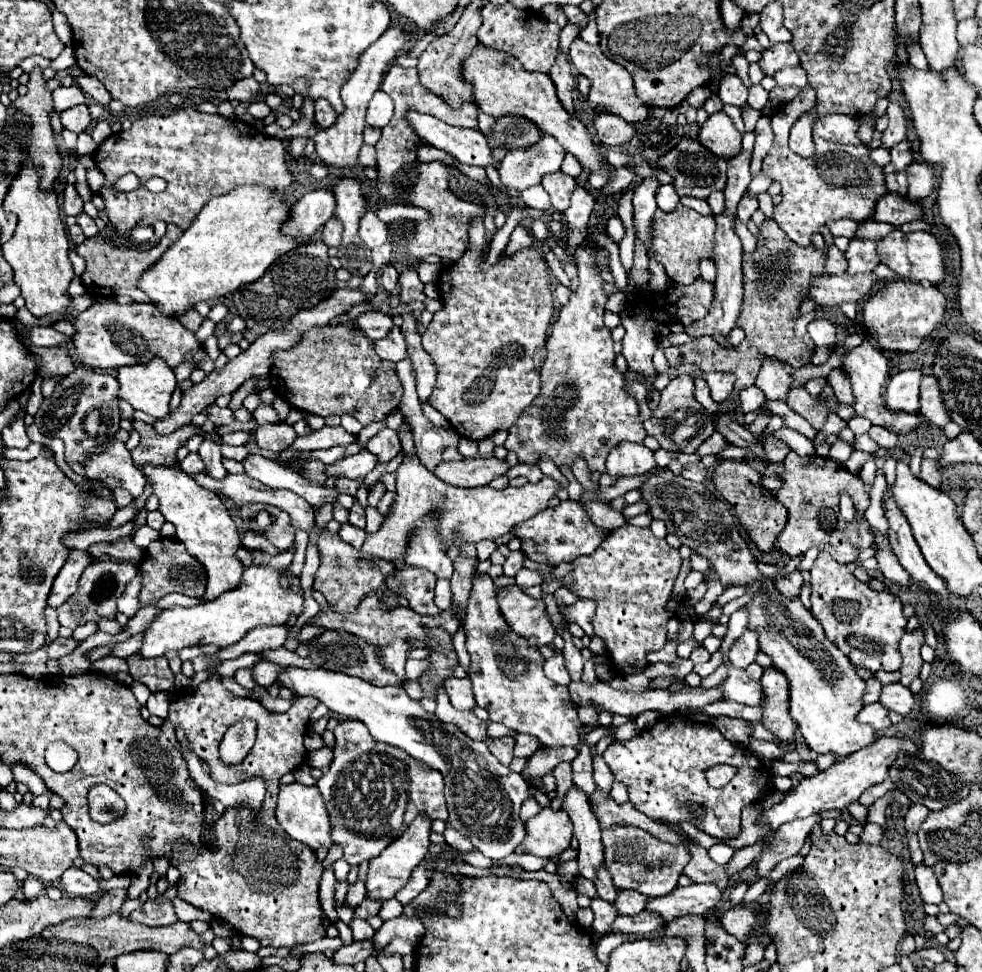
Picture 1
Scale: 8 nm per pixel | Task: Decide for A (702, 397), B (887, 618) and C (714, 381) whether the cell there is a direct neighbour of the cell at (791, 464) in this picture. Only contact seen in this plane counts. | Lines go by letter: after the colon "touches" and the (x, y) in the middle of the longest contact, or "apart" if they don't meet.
A: apart
B: touches (833, 557)
C: apart

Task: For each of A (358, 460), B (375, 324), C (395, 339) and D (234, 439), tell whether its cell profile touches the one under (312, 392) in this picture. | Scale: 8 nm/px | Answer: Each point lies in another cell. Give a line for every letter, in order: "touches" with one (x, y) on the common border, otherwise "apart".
A: apart
B: touches (362, 333)
C: touches (378, 355)
D: apart

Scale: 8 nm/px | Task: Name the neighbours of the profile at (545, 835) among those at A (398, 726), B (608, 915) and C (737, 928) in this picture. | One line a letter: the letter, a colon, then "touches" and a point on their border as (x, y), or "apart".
A: touches (522, 838)
B: apart
C: apart

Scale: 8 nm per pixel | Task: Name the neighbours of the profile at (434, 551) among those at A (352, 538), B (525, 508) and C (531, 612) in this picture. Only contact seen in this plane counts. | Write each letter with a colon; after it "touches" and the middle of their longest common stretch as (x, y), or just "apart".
A: apart
B: touches (436, 531)
C: apart

